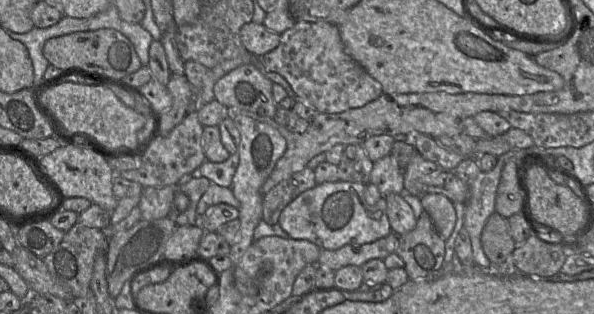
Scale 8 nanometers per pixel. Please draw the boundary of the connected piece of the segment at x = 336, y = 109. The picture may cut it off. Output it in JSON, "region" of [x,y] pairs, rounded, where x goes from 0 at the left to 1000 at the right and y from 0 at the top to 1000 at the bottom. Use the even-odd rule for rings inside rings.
{"region":[[[500,67],[492,89],[478,99],[471,115],[470,143],[436,182],[438,197],[449,226],[476,242],[498,306],[534,357],[572,360],[604,344],[646,296],[643,271],[582,166],[567,80],[552,70]]]}

